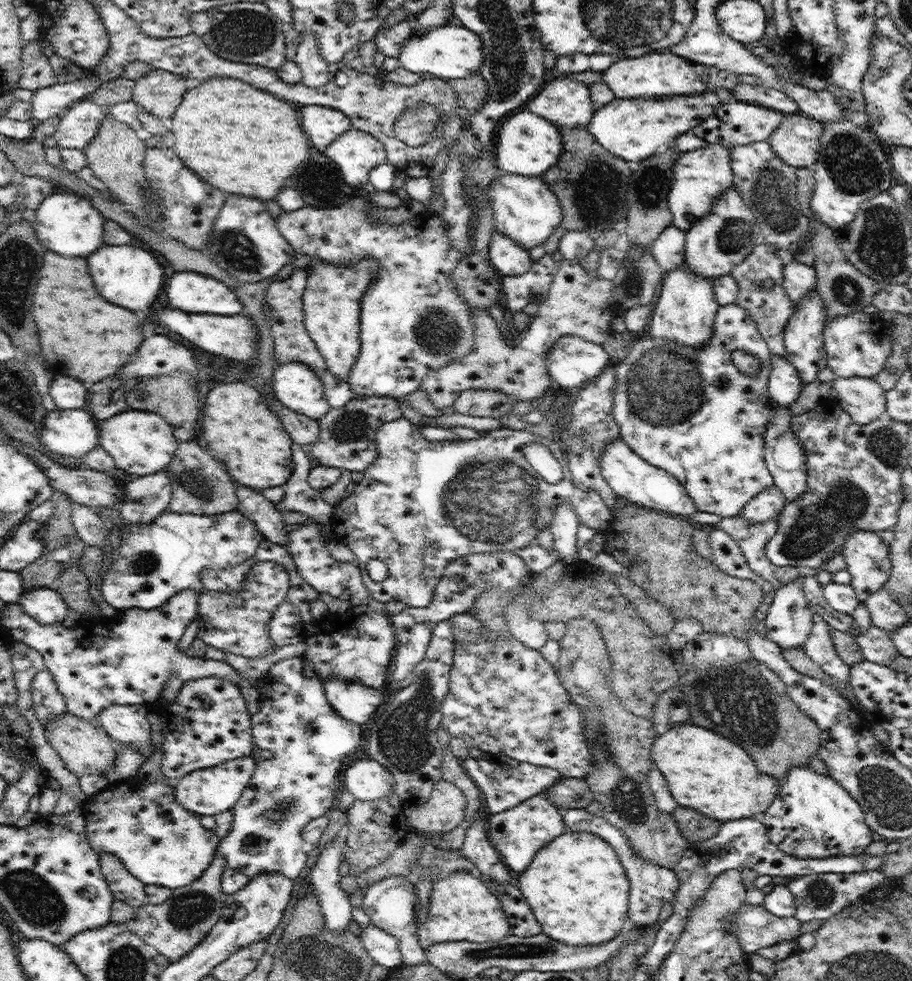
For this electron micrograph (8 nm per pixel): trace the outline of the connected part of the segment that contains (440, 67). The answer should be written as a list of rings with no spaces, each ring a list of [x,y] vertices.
[[[462,24],[437,26],[429,30],[415,30],[403,44],[398,58],[400,66],[410,72],[435,74],[441,79],[469,78],[480,72],[483,63],[482,39]]]

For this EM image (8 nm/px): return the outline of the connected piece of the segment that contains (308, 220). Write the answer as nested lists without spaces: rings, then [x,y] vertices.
[[[361,191],[356,192],[358,198],[352,198],[352,200],[346,200],[343,204],[338,207],[322,209],[314,208],[311,206],[303,206],[301,209],[295,211],[284,211],[280,213],[280,216],[275,218],[277,222],[278,230],[282,233],[282,236],[290,243],[290,246],[295,250],[296,253],[309,254],[310,257],[320,257],[330,264],[346,266],[355,265],[360,259],[366,257],[372,257],[379,262],[379,270],[377,270],[377,276],[373,278],[370,288],[364,293],[362,297],[362,305],[360,305],[360,333],[359,338],[361,341],[361,351],[358,355],[358,359],[350,375],[348,376],[348,385],[352,390],[353,395],[357,396],[390,396],[398,399],[403,398],[406,394],[414,392],[420,388],[422,380],[434,372],[434,370],[440,370],[442,366],[448,366],[460,358],[464,358],[470,349],[474,348],[474,324],[472,324],[472,310],[466,305],[466,301],[458,295],[456,289],[453,287],[450,279],[450,273],[454,270],[455,266],[460,262],[461,259],[465,258],[465,254],[460,252],[457,248],[454,248],[450,244],[450,240],[445,233],[443,227],[443,220],[441,215],[436,213],[430,213],[422,208],[417,208],[415,217],[410,222],[401,222],[400,224],[388,224],[387,222],[379,222],[375,216],[369,214],[369,201],[364,193]]]

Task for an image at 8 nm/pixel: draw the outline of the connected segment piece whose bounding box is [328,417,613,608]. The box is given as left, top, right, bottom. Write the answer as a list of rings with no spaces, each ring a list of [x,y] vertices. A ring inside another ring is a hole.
[[[400,417],[398,420],[392,422],[386,422],[378,428],[376,434],[376,447],[378,447],[378,456],[376,460],[364,470],[364,477],[362,480],[355,484],[354,492],[347,494],[338,504],[334,506],[332,516],[330,517],[329,526],[331,527],[330,536],[336,540],[348,546],[350,550],[355,554],[357,560],[357,567],[362,570],[362,581],[366,586],[366,589],[370,591],[371,598],[380,602],[387,603],[393,599],[398,599],[403,602],[407,607],[426,608],[430,604],[430,601],[434,596],[434,589],[442,577],[442,573],[448,566],[450,560],[454,560],[459,556],[466,556],[468,553],[499,553],[500,551],[508,550],[516,552],[519,548],[524,548],[526,545],[531,544],[536,540],[539,530],[542,530],[545,526],[550,527],[552,522],[555,508],[560,506],[564,501],[569,502],[578,520],[581,524],[593,529],[605,528],[612,520],[611,510],[604,504],[601,496],[594,490],[587,490],[587,488],[578,488],[574,486],[573,476],[571,472],[566,470],[566,458],[560,460],[560,464],[563,470],[563,479],[557,483],[546,482],[531,468],[531,464],[526,460],[522,449],[530,443],[540,443],[540,436],[534,435],[530,430],[512,430],[507,426],[502,426],[498,430],[486,433],[486,436],[482,438],[476,438],[467,440],[444,440],[444,441],[428,441],[422,436],[422,430],[415,425],[411,420]],[[372,558],[378,558],[382,562],[386,563],[388,567],[388,578],[384,582],[374,582],[370,578],[368,571],[366,570],[366,564],[368,560]]]

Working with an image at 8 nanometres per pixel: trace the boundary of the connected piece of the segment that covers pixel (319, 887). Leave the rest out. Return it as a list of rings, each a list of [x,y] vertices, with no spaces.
[[[346,834],[335,837],[323,848],[314,868],[307,870],[309,882],[319,900],[320,912],[324,916],[325,929],[332,933],[346,932],[353,920],[349,893],[339,885],[339,867],[345,859],[346,840]]]

